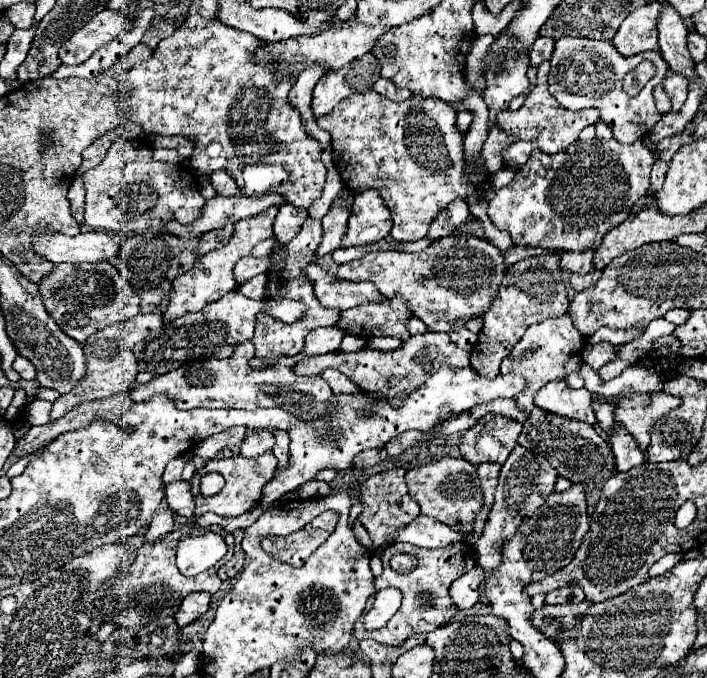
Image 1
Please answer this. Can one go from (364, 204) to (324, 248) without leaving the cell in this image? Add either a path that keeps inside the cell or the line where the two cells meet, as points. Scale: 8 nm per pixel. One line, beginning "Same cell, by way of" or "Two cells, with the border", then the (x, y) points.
Two cells, with the border (341, 248), (341, 243), (343, 242), (345, 235), (347, 234), (348, 220), (354, 203), (353, 195)

